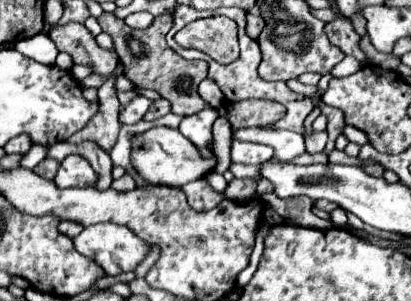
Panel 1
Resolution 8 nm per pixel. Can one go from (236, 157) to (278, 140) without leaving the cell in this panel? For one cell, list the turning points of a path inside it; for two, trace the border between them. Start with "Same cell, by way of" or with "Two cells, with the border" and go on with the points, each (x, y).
Two cells, with the border (233, 140), (262, 143), (271, 146), (274, 149), (274, 156)

